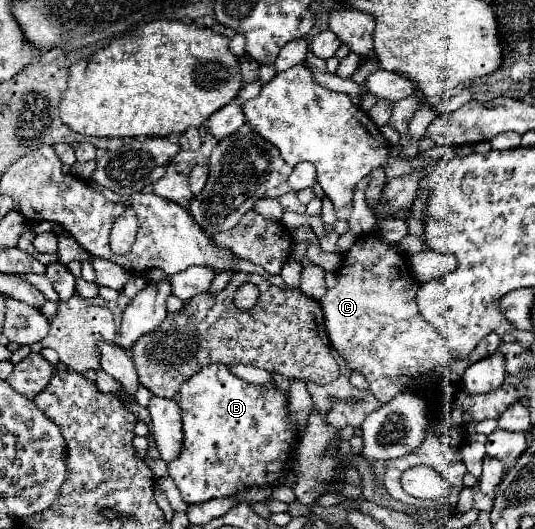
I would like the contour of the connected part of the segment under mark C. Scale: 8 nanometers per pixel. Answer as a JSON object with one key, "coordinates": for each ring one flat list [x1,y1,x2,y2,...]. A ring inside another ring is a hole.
{"coordinates":[[374,235,360,237,354,247,346,253,344,263,338,271,338,283,334,289,320,299,324,311,324,323,330,337,330,343,346,359,348,367,360,371,370,391,382,401,390,401,402,387,394,385,392,379,398,375,412,377,456,377,460,381,464,369,494,353,500,337,496,333,486,335,474,349,474,353,462,361,446,349,442,335,430,327,416,307,416,291,420,283,410,275,404,255,398,251,398,245,380,243]]}

